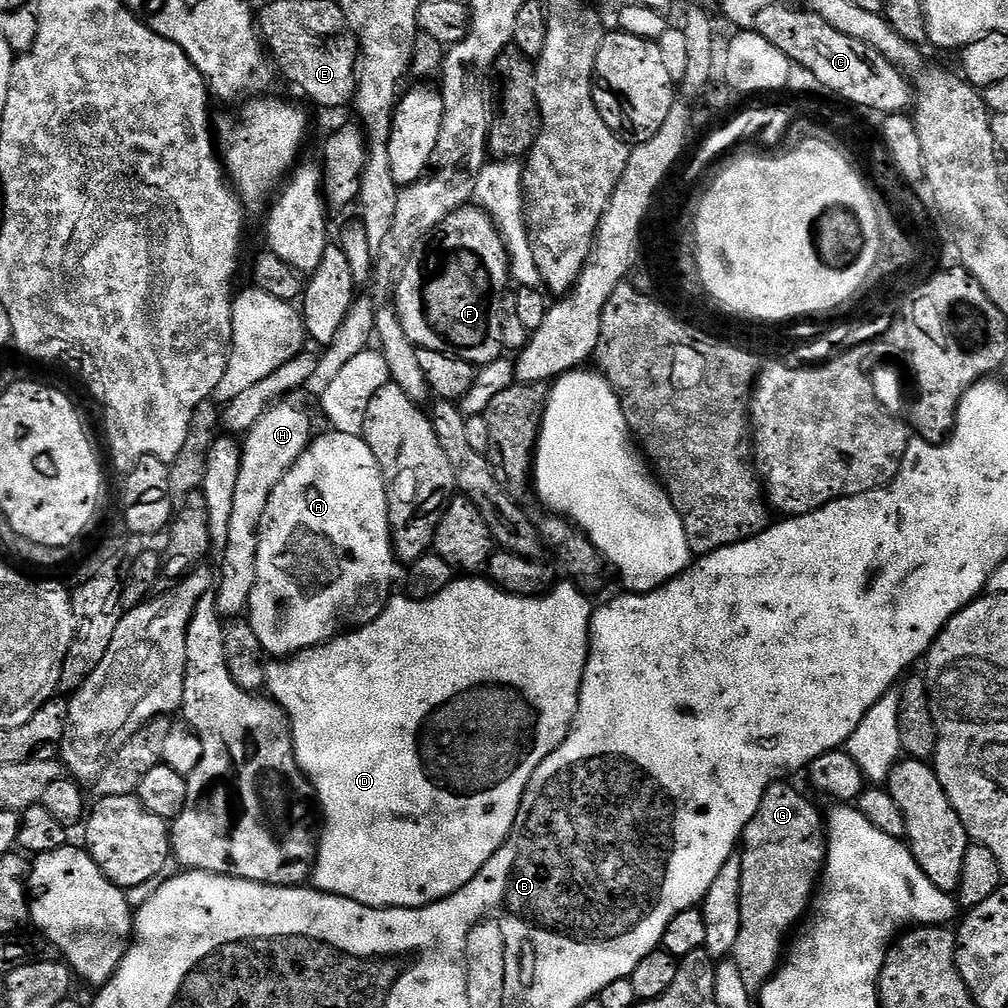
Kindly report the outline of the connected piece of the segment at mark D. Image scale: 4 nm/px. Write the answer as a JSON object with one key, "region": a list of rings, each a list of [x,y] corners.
{"region":[[[480,578],[460,579],[464,580],[453,579],[436,597],[432,597],[429,600],[412,600],[407,594],[393,595],[392,599],[388,601],[388,605],[382,610],[382,614],[378,618],[374,618],[374,622],[370,622],[364,628],[345,631],[337,636],[335,640],[328,641],[327,644],[319,644],[317,648],[308,648],[305,652],[297,652],[291,658],[280,658],[275,662],[269,663],[268,683],[266,685],[267,695],[275,700],[280,705],[281,710],[288,716],[288,725],[292,728],[292,741],[296,751],[296,760],[300,763],[300,771],[308,777],[308,781],[312,784],[319,811],[320,808],[324,811],[324,824],[322,820],[322,831],[319,833],[316,845],[316,859],[310,872],[311,883],[320,892],[329,892],[335,896],[350,898],[362,906],[370,906],[371,908],[425,908],[427,904],[433,904],[458,890],[462,890],[462,886],[469,884],[480,873],[482,866],[486,866],[486,862],[490,862],[492,855],[506,843],[508,836],[512,833],[520,803],[526,794],[526,786],[530,782],[534,770],[538,770],[538,766],[542,766],[544,759],[567,738],[568,732],[572,729],[572,720],[578,710],[580,687],[582,686],[582,678],[588,661],[590,622],[594,611],[594,604],[588,601],[591,599],[575,583],[572,583],[573,585],[563,584],[563,582],[557,583],[552,591],[545,592],[542,596],[513,596],[511,592],[497,588],[495,584],[484,578],[481,578],[481,580],[476,580]]]}

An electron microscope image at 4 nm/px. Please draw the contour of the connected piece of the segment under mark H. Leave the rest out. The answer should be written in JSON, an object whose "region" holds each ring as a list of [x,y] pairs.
{"region":[[[284,398],[272,404],[243,437],[242,470],[238,470],[238,487],[234,490],[230,538],[226,538],[226,550],[221,559],[224,561],[220,564],[220,572],[218,568],[218,589],[214,594],[216,610],[221,617],[240,618],[245,615],[258,574],[258,534],[266,502],[270,502],[274,486],[282,482],[282,478],[313,439],[311,414],[302,405],[295,404],[292,398]]]}

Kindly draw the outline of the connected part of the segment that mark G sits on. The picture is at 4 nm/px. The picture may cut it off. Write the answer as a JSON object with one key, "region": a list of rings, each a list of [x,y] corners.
{"region":[[[788,782],[770,785],[762,794],[762,802],[758,802],[758,814],[746,826],[738,852],[742,866],[742,926],[730,960],[742,973],[746,990],[753,994],[759,993],[780,967],[788,931],[801,923],[811,905],[827,854],[826,820],[822,812],[820,816],[819,810]]]}

